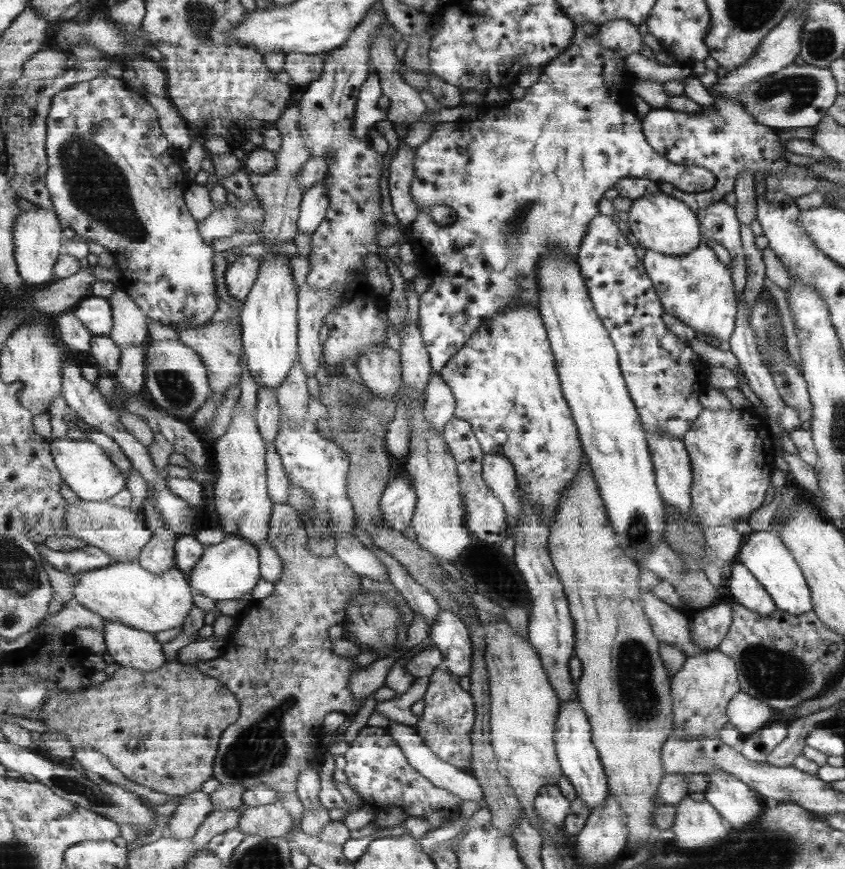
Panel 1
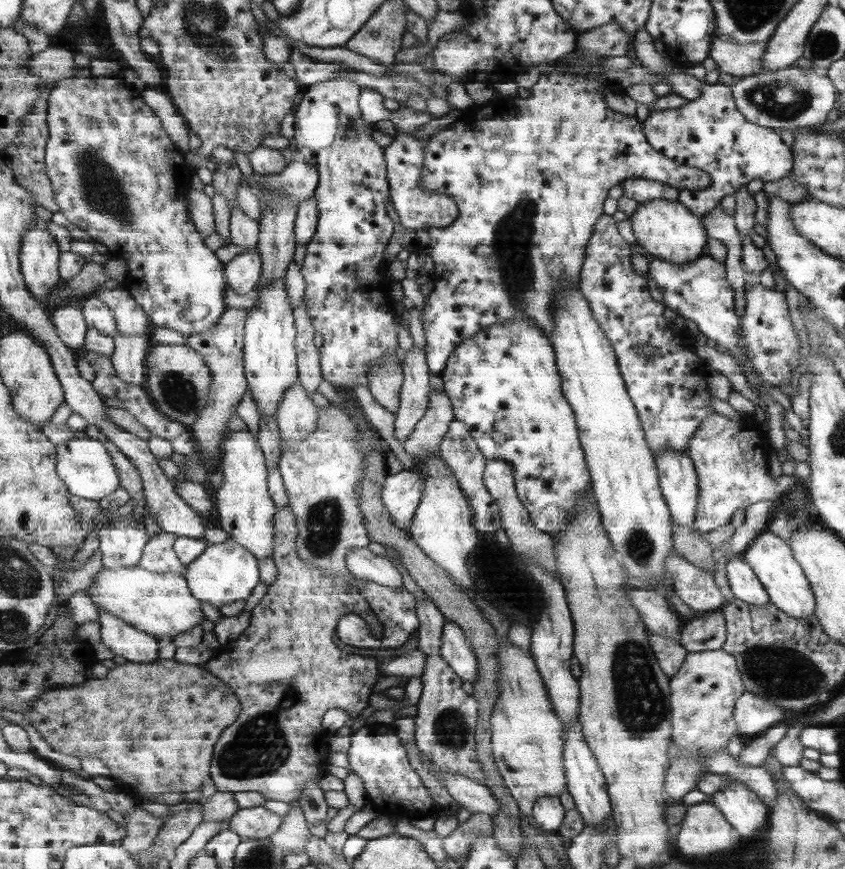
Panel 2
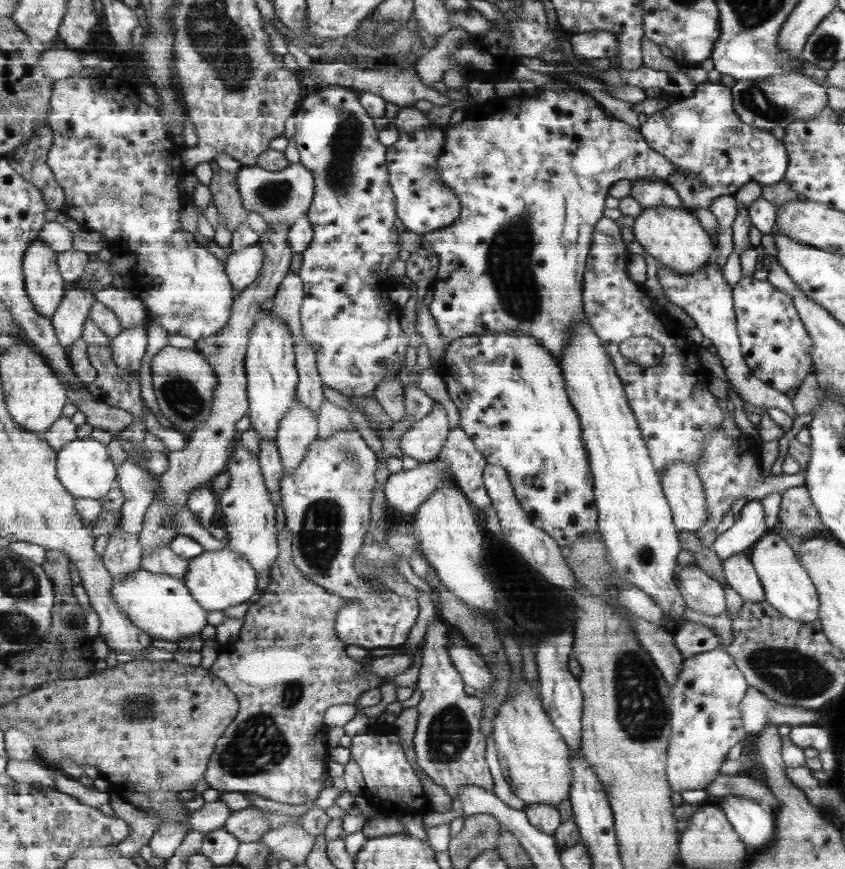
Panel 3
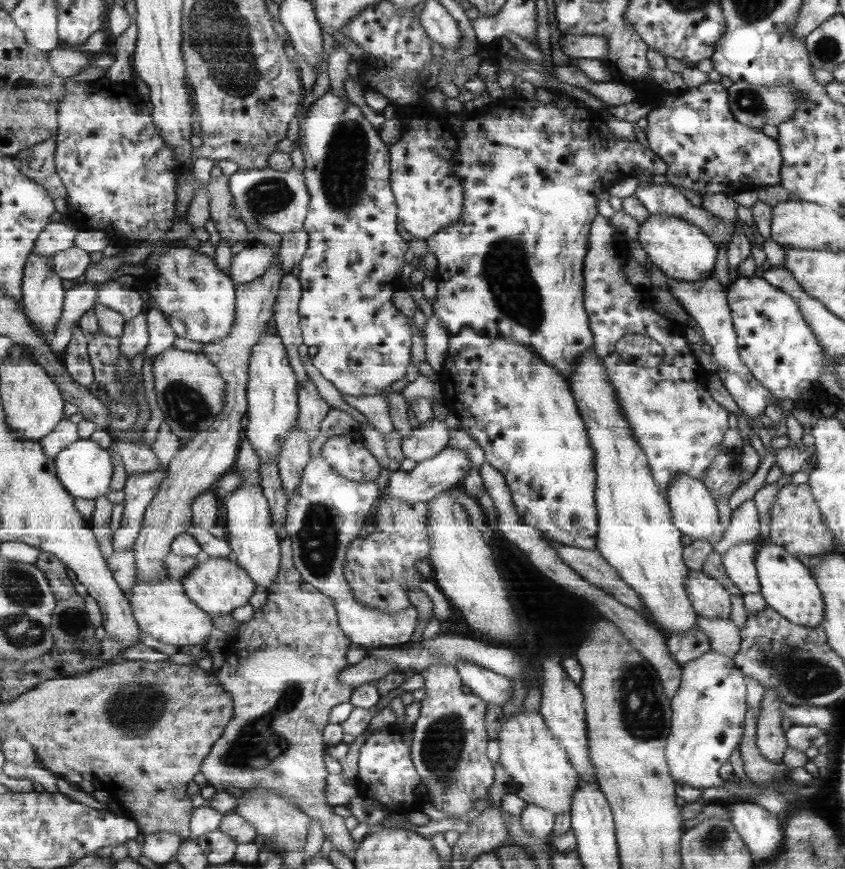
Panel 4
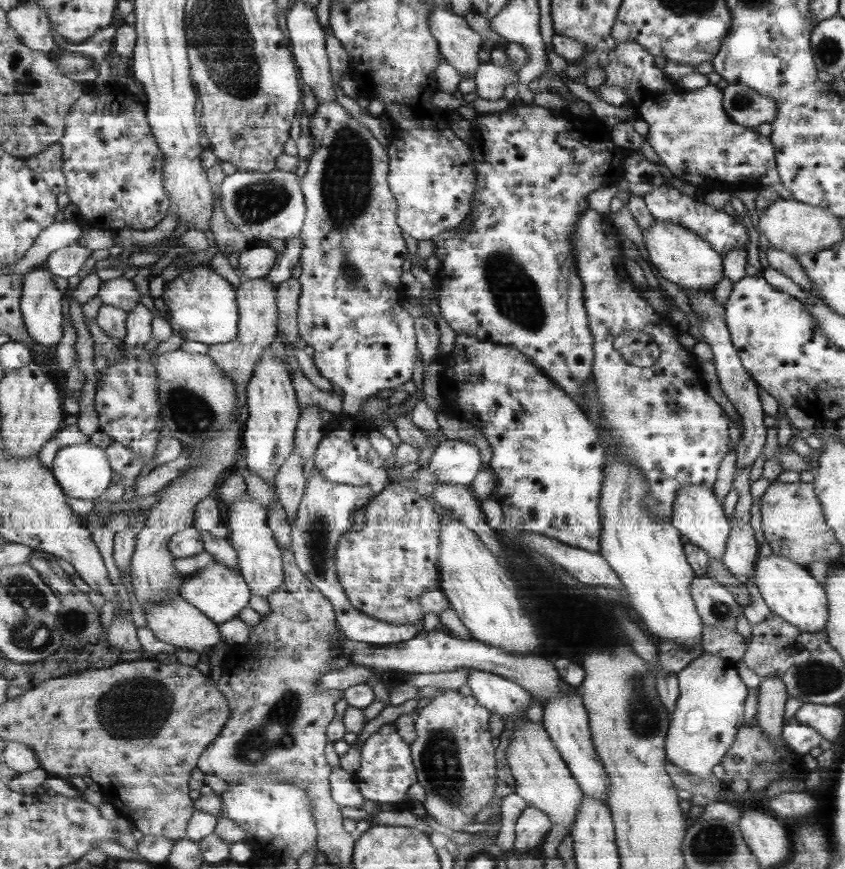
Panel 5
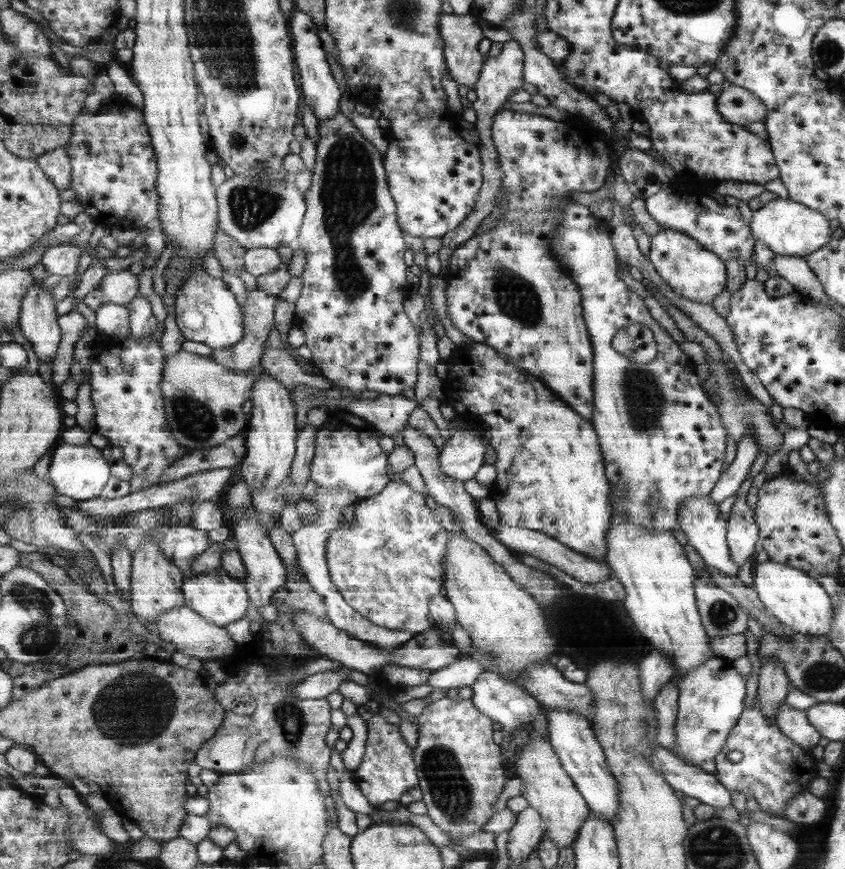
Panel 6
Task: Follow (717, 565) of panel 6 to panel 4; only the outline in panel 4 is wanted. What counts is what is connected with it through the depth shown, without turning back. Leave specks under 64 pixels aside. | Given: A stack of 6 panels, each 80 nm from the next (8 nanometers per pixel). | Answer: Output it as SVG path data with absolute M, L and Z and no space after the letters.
M687 475L679 476L672 482L668 490L668 503L672 508L673 522L683 534L694 538L695 541L706 540L713 550L714 544L724 536L726 529L726 526L721 526L719 523L714 496L705 486L705 481Z

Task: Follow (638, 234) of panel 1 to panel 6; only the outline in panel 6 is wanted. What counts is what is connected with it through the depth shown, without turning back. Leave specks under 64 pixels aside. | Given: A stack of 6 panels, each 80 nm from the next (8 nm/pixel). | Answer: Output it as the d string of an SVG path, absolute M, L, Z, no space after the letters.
M665 229L650 239L648 258L674 292L703 304L710 304L718 294L724 292L728 276L725 273L724 263L713 255L713 252L705 250L705 246L700 242L673 229Z

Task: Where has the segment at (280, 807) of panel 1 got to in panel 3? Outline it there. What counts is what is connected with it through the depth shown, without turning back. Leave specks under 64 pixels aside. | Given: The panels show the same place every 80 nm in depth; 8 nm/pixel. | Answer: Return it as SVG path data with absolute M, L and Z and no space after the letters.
M249 808L231 814L224 828L241 843L257 842L263 835L270 833L271 823L262 810Z

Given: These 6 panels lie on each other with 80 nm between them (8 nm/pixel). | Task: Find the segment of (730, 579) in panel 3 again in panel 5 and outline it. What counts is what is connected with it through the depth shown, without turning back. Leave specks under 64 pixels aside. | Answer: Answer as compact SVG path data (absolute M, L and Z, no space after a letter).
M750 525L731 527L725 545L722 563L743 584L747 578L753 582L754 564L758 558L755 536Z

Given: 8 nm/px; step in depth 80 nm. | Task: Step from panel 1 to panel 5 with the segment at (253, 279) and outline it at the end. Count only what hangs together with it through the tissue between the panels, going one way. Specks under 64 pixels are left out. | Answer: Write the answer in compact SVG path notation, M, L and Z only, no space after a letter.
M250 245L234 260L238 262L238 276L248 278L248 282L267 278L277 263L277 256L278 253L268 245Z

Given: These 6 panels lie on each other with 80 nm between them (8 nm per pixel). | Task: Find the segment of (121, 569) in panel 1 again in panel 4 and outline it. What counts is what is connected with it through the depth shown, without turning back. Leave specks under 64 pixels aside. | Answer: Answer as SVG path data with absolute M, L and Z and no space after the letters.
M167 579L155 582L138 580L127 596L130 598L141 630L165 644L173 644L184 649L197 644L205 646L215 630L214 618L188 597L181 580Z

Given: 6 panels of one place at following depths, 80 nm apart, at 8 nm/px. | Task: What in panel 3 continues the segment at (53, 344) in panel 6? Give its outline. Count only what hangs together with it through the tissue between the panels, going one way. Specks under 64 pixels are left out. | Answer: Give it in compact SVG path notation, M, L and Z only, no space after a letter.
M41 238L31 245L24 261L24 276L29 298L36 311L52 319L64 301L65 279L60 272L57 252Z

